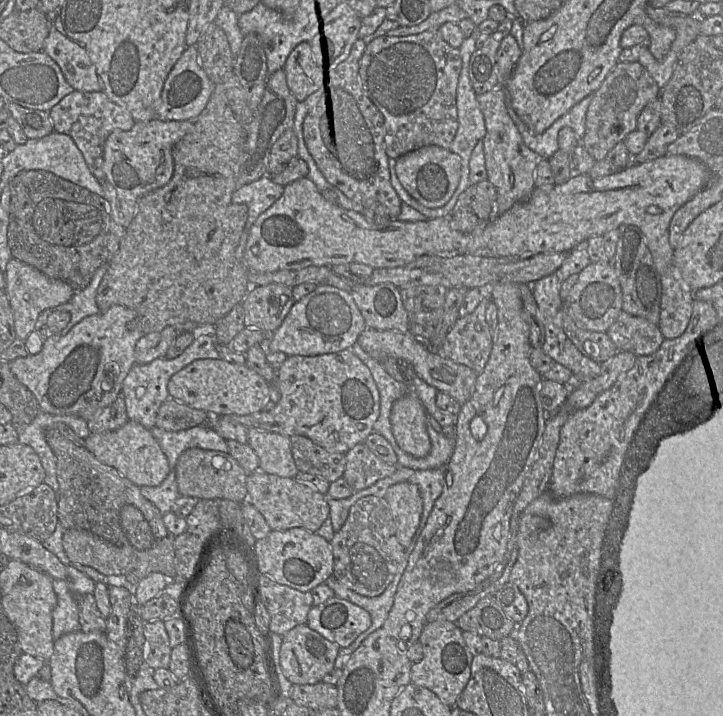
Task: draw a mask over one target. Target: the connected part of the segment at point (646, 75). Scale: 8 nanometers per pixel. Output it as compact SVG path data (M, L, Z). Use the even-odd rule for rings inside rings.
M638 61L620 62L610 71L593 94L586 116L586 131L582 145L596 160L605 159L614 146L637 129L637 118L643 108L659 98L660 88L648 70Z

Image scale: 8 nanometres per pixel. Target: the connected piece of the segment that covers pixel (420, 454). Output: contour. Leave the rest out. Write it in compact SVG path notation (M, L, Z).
M410 390L392 405L390 423L395 440L404 452L415 458L423 458L431 450L426 427L429 418L414 391Z

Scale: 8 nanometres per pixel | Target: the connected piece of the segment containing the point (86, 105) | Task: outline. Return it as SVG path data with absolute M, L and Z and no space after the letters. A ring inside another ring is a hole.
M74 90L66 95L50 111L54 131L69 135L88 165L101 183L106 180L104 172L104 145L108 136L116 129L130 130L136 123L125 108L117 105L103 92L83 92Z

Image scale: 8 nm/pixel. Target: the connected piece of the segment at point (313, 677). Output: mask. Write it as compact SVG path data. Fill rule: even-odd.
M300 624L282 635L280 667L283 675L293 685L315 684L334 668L340 646L333 643L307 624Z

